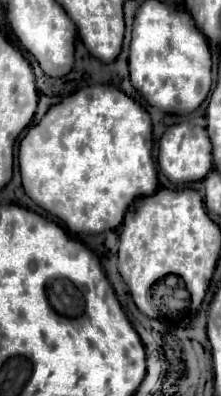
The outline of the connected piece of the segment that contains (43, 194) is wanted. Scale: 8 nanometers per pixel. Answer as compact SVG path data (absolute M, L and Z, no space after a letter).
M92 85L92 87L84 87L76 93L72 93L70 97L62 99L60 103L52 105L48 109L48 113L42 117L42 121L34 127L28 129L28 133L24 135L24 139L20 141L20 153L18 153L18 161L20 161L20 173L22 173L22 187L24 191L28 191L28 197L38 203L44 211L48 211L50 215L62 219L70 231L74 233L102 233L108 229L116 229L122 223L124 211L128 209L130 201L134 201L140 195L150 195L154 193L154 189L158 187L158 177L156 177L156 167L152 161L152 121L148 111L138 105L132 97L128 97L124 91L112 87L112 85Z

